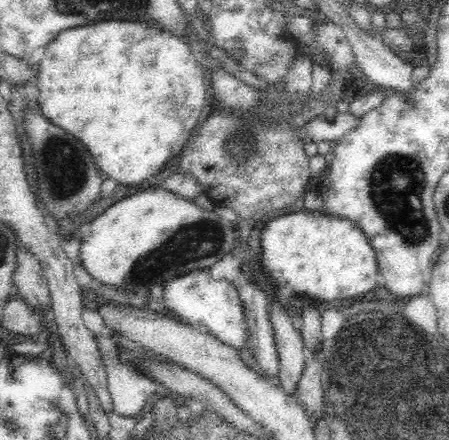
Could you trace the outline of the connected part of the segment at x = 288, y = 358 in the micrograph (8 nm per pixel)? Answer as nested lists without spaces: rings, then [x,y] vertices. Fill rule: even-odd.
[[[270,302],[269,312],[274,345],[278,352],[281,389],[286,393],[294,394],[306,360],[301,330],[291,322],[291,316],[280,302]]]

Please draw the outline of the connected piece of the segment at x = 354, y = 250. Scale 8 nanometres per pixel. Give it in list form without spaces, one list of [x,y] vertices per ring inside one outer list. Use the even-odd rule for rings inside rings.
[[[323,208],[293,212],[270,220],[262,230],[259,245],[262,248],[262,266],[271,274],[272,281],[278,286],[286,284],[298,297],[305,294],[320,300],[324,306],[332,305],[333,301],[340,298],[372,292],[381,284],[378,255],[364,231],[352,220],[327,213]]]

